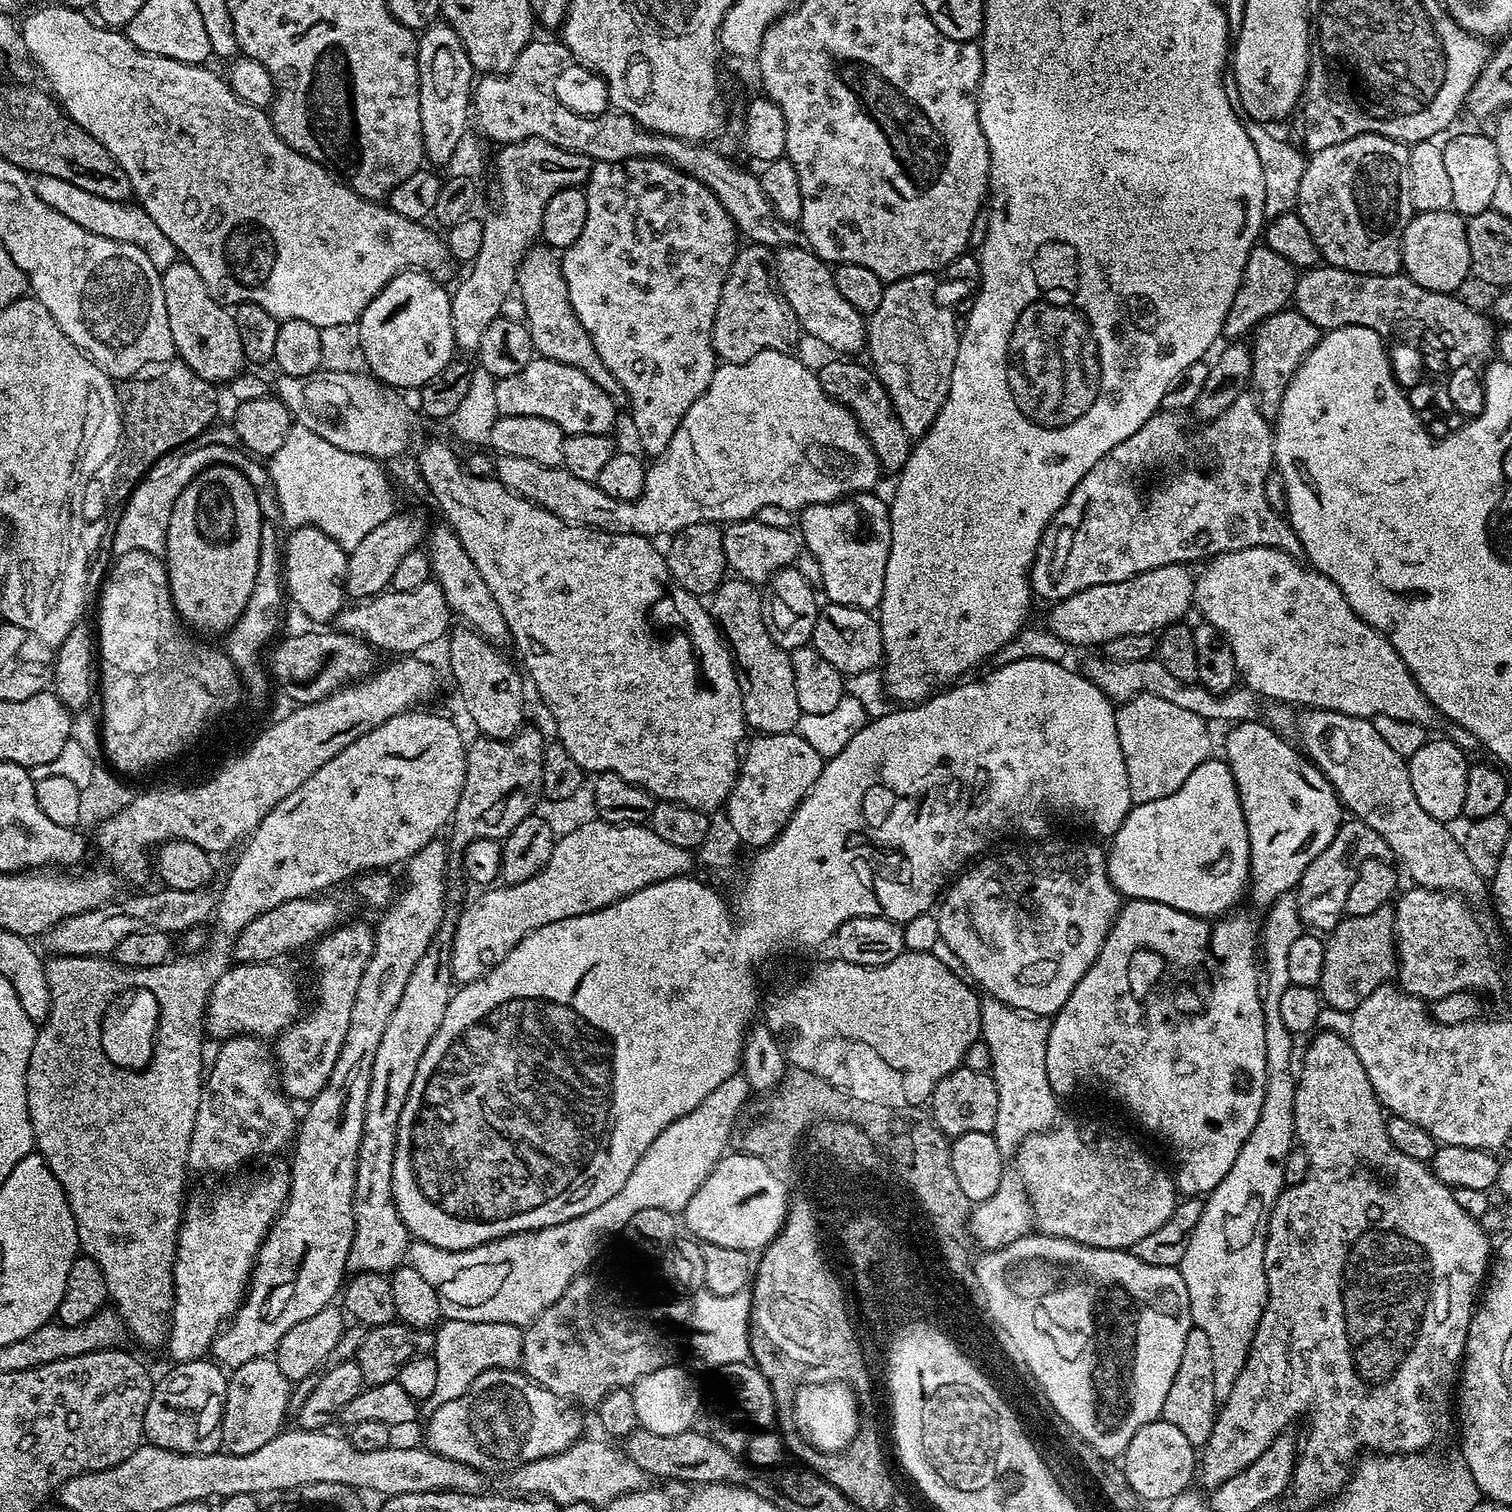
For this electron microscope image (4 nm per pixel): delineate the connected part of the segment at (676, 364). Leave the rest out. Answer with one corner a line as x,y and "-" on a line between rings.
637,158
634,160
619,160
611,164
610,162
596,162
592,165
592,174
586,181
586,226
582,226
582,234
578,234
578,242
574,242
569,248
563,249
562,263
564,265
564,277
566,278
566,286
570,290
570,302
574,306
574,314
578,314
578,322
582,322
582,326
586,330
586,334
590,334
590,338
594,342
594,350
598,350
598,358
602,358
602,362
606,362
606,366
610,370
610,374
614,374
614,378
618,378
618,382
624,388
624,396
632,399
632,424
636,427
636,436
640,439
639,451
645,457
659,458
667,452
670,446
670,438
674,438
674,434
678,430
678,426
682,422
682,418
686,414
686,410
690,410
690,406
694,406
694,402
698,402
698,398
706,390
706,386
710,386
710,378
716,373
718,367
718,357
716,351
712,348
712,327
714,326
714,314
718,314
718,298
722,298
722,286
728,277
730,266
734,262
738,251
738,229
736,223
730,218
728,211
718,202
715,194
708,189
702,182
698,182
693,176
688,176
681,168
674,168
670,164
664,163
662,160
646,160

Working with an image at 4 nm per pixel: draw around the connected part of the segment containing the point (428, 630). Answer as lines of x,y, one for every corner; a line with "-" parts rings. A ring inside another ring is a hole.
428,579
418,590
394,592
385,590
363,602
345,607
338,617
339,631
359,636
361,640
372,645
373,649
392,654
416,654
427,644
435,640
443,641
449,635
454,613
448,607
446,594
440,583
-
449,623
449,624
448,624
-
381,648
381,649
380,649

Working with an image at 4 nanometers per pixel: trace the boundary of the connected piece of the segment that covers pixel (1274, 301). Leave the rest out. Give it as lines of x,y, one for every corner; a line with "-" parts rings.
1263,246
1253,248
1250,258
1246,258
1246,270
1242,274
1238,294
1234,294
1234,302
1226,314
1223,339
1228,342
1239,341
1275,312
1285,311
1293,303
1297,277
1297,268
1282,258
1282,254
1274,254
1274,250

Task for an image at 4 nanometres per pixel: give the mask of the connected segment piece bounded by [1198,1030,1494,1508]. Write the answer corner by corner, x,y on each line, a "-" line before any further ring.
1320,1030
1312,1038
1304,1052
1304,1061
1301,1064
1299,1061
1298,1064
1294,1094
1296,1140
1305,1150
1308,1172
1297,1185
1285,1187
1274,1202
1264,1243
1268,1301
1256,1327
1246,1366
1242,1366
1242,1374
1238,1374
1238,1382
1234,1382
1230,1398
1226,1398
1226,1402
1219,1405
1214,1430
1210,1430
1210,1438
1202,1445
1198,1456
1199,1479
1204,1479
1206,1489
1213,1490
1227,1479
1234,1478
1240,1471
1246,1470
1274,1442
1276,1436
1289,1427
1291,1420
1308,1412
1308,1441
1304,1440
1299,1449
1290,1485
1290,1495
1296,1499
1300,1508
1312,1508
1316,1503
1319,1505
1337,1495
1347,1485
1350,1465
1353,1463
1352,1455
1355,1452
1375,1450
1380,1454
1403,1454
1423,1452
1429,1446
1435,1445
1432,1443
1443,1430
1444,1423
1448,1420
1448,1411
1451,1408
1453,1411
1454,1408
1454,1389
1458,1384
1458,1369
1464,1356
1468,1326
1494,1252
1493,1245
1488,1245
1489,1233
1475,1215
1472,1217
1456,1201
1457,1193
1441,1182
1425,1161
1407,1157
1391,1140
1387,1132
1385,1109
1380,1107
1380,1099
1374,1094
1370,1080
1366,1078
1366,1070
1362,1070
1362,1062
1358,1062
1358,1054
1354,1054
1347,1035

